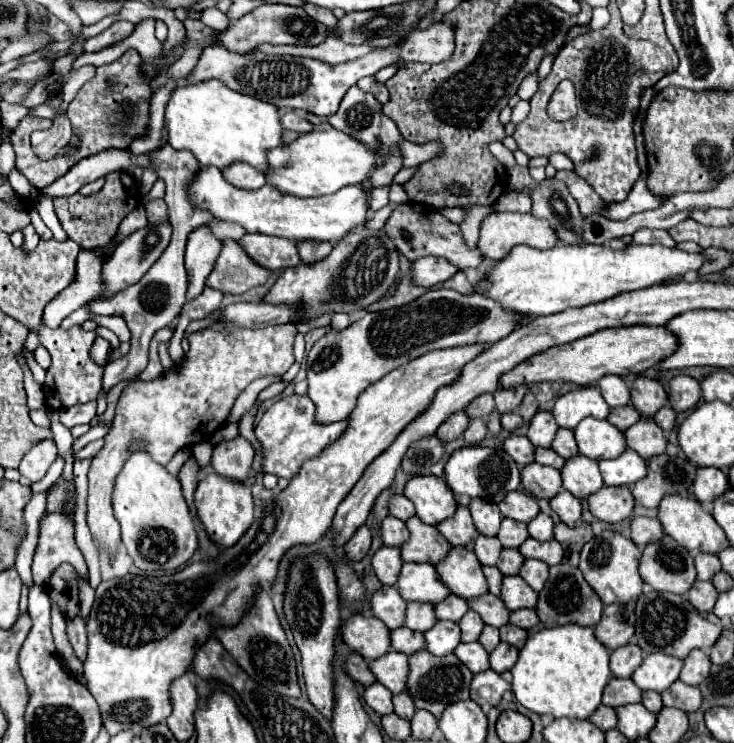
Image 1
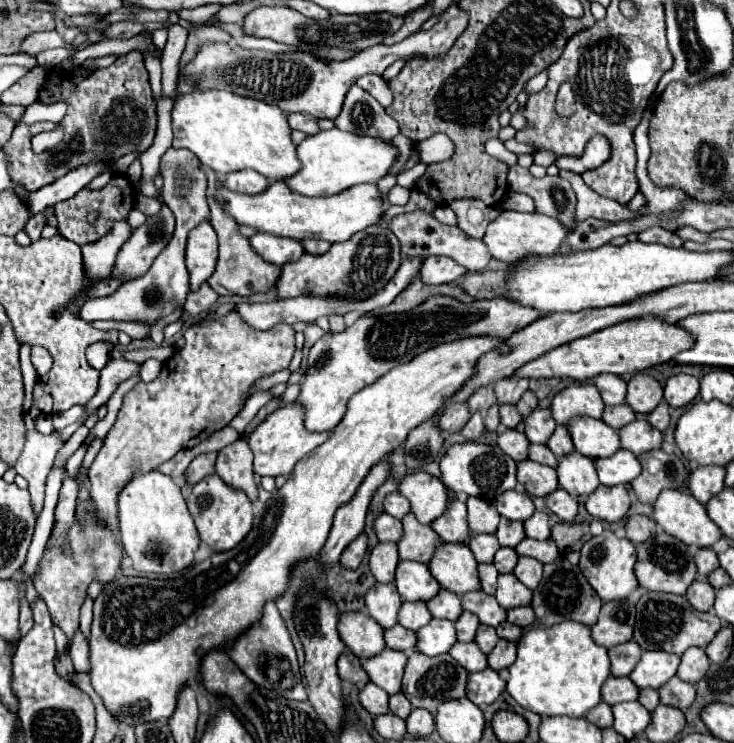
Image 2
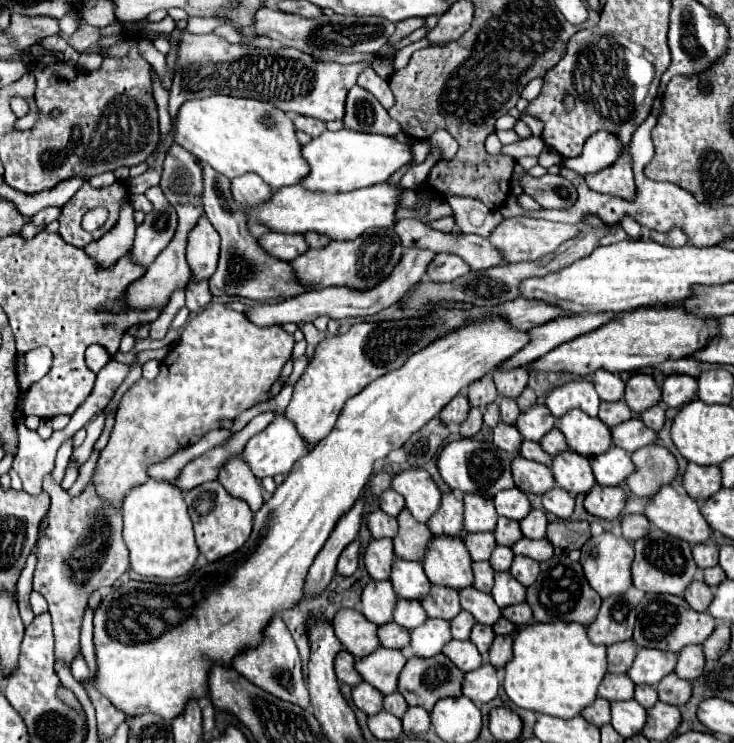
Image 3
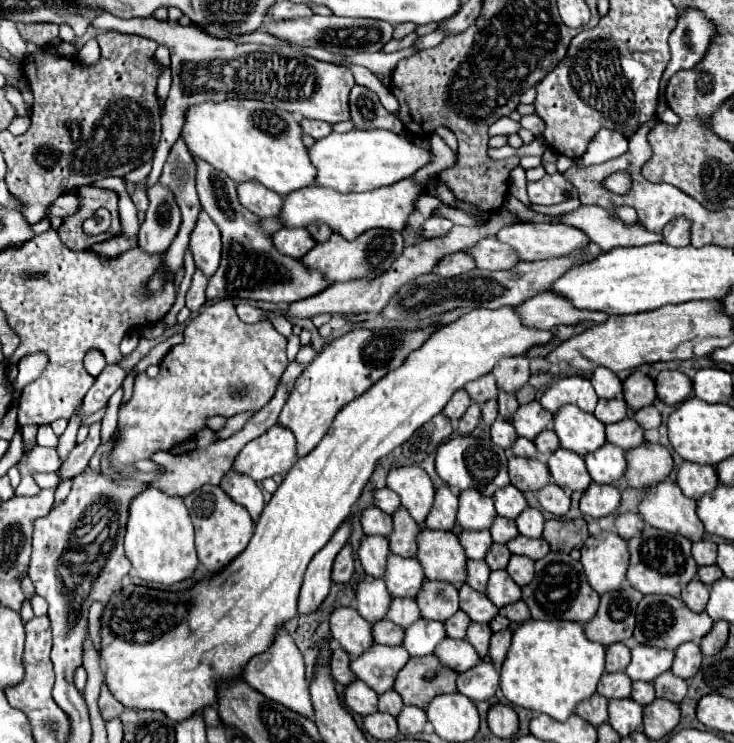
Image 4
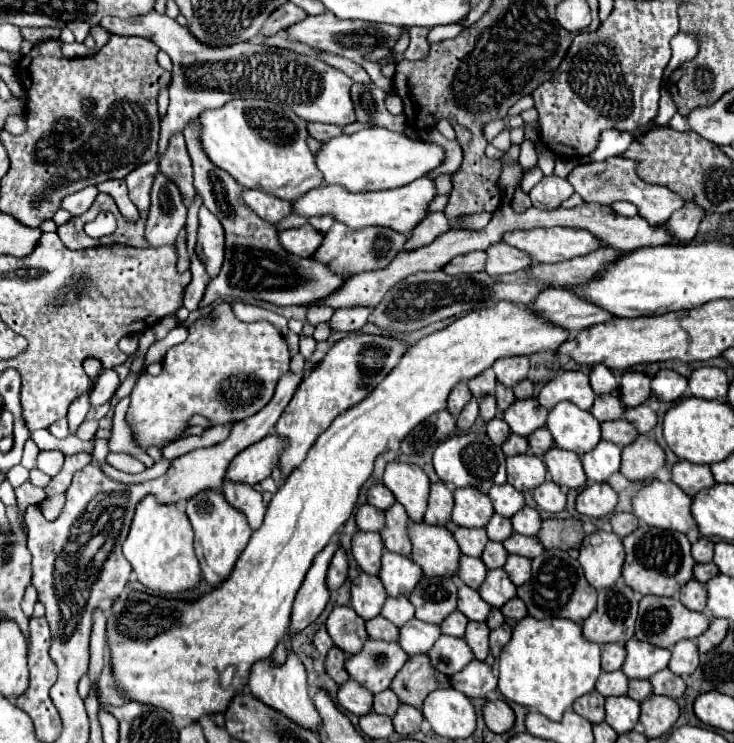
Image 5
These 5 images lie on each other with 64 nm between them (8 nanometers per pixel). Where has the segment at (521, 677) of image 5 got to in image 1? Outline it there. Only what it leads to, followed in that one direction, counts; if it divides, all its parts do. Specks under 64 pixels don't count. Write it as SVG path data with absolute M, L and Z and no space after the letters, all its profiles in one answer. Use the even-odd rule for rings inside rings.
M580 624L542 628L520 648L518 662L510 670L512 692L524 708L536 714L586 720L600 706L602 690L612 678L608 658L608 648L596 640L592 628Z

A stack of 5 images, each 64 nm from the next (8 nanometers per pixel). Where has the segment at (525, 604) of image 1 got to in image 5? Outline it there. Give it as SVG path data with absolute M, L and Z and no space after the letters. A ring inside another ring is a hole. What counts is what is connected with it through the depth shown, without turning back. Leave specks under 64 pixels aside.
M496 568L496 570L488 570L486 580L478 588L478 594L490 606L500 608L502 604L506 604L516 596L516 586L512 584L512 580L502 568Z

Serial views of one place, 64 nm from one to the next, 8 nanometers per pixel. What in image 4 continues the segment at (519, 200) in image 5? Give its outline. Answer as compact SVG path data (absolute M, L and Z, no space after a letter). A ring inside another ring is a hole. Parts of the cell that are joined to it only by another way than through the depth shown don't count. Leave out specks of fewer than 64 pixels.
M518 166L514 168L514 172L510 174L510 190L508 190L516 200L520 200L526 208L530 208L530 200L526 194L526 176L524 176L524 168Z

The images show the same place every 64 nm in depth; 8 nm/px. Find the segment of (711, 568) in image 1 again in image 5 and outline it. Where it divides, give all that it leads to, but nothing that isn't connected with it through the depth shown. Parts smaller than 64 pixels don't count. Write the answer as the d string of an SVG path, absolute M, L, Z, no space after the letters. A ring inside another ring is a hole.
M698 538L692 544L692 558L696 562L710 562L714 556L714 542L708 538Z

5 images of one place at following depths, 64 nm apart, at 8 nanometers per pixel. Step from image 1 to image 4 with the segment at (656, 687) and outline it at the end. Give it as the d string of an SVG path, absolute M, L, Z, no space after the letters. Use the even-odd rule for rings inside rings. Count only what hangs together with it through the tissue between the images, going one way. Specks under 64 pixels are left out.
M642 644L632 646L630 652L632 652L632 660L626 668L626 674L630 676L630 680L652 682L656 676L670 670L674 660L672 650L662 650L662 648L642 646Z

